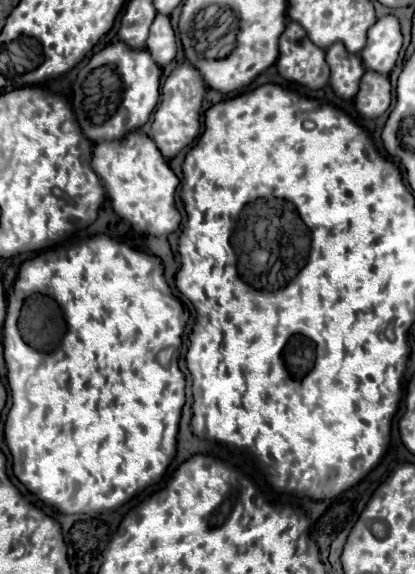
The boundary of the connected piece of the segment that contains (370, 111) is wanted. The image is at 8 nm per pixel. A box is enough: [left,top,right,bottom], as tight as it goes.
[354,69,392,119]

